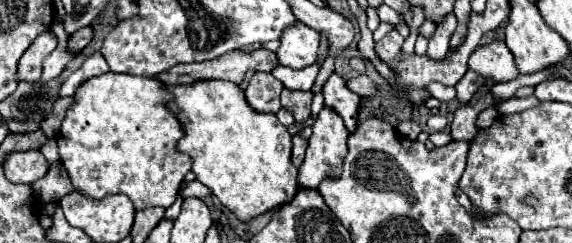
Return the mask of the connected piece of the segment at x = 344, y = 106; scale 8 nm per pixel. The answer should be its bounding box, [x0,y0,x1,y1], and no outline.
[324,73,360,133]

